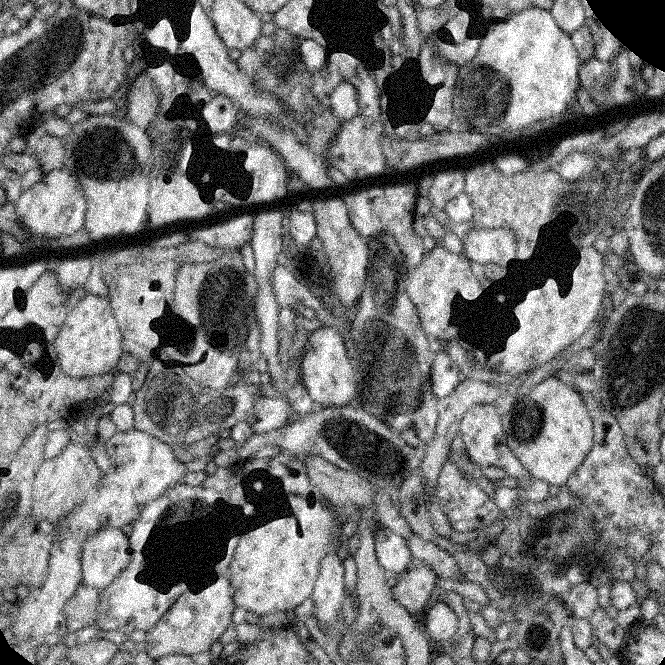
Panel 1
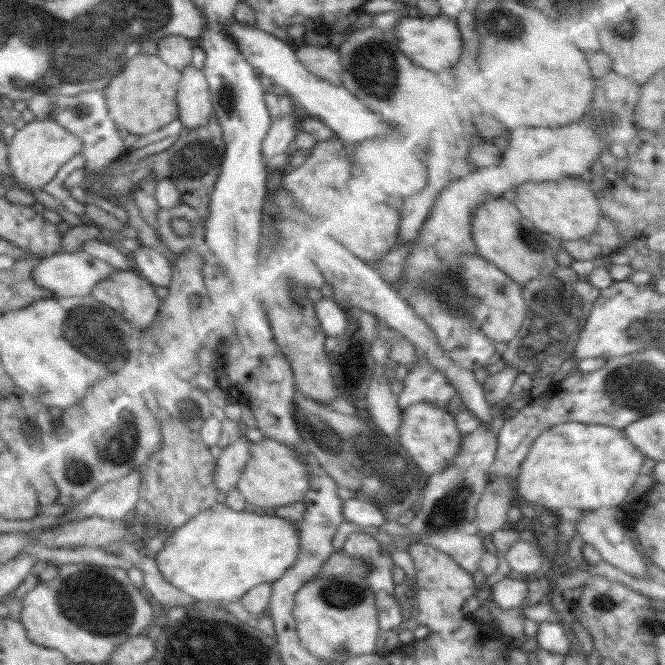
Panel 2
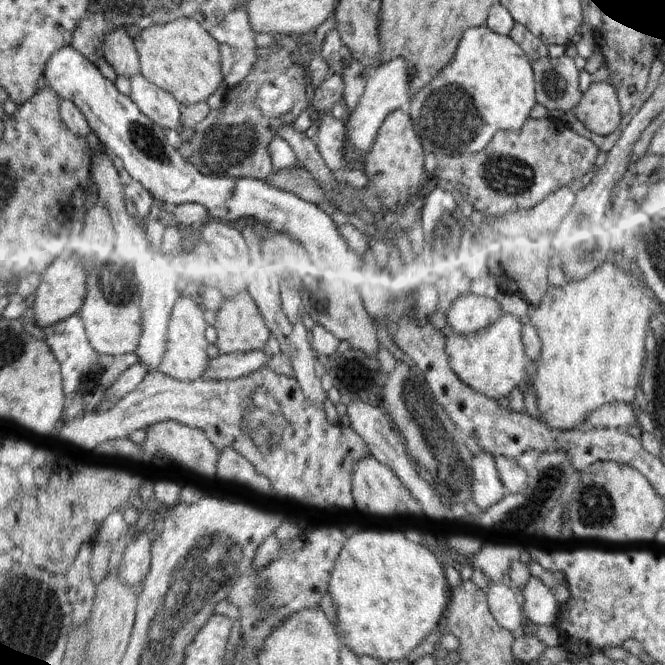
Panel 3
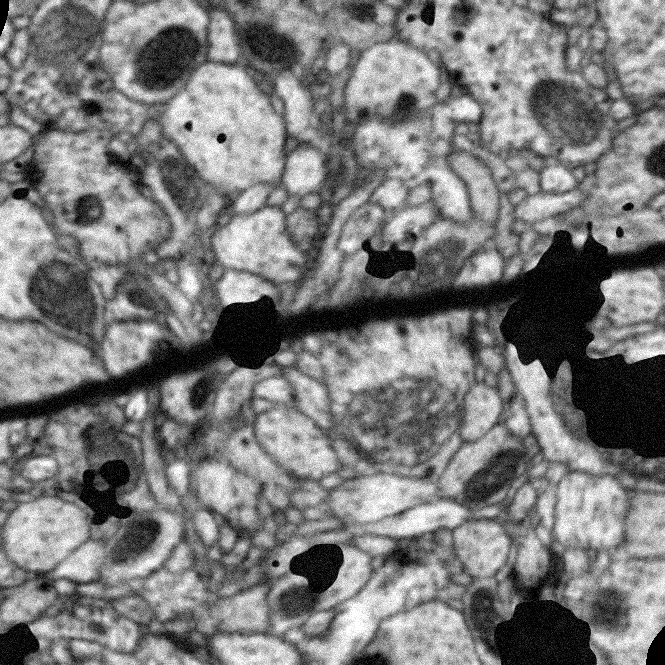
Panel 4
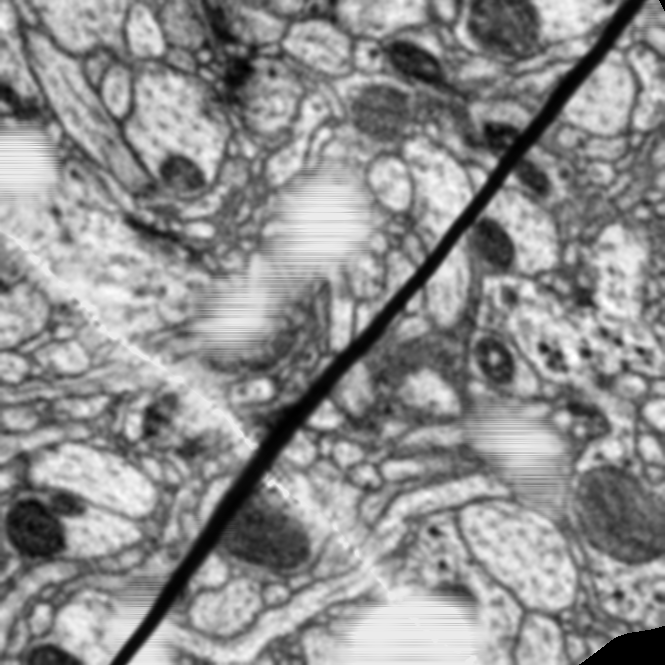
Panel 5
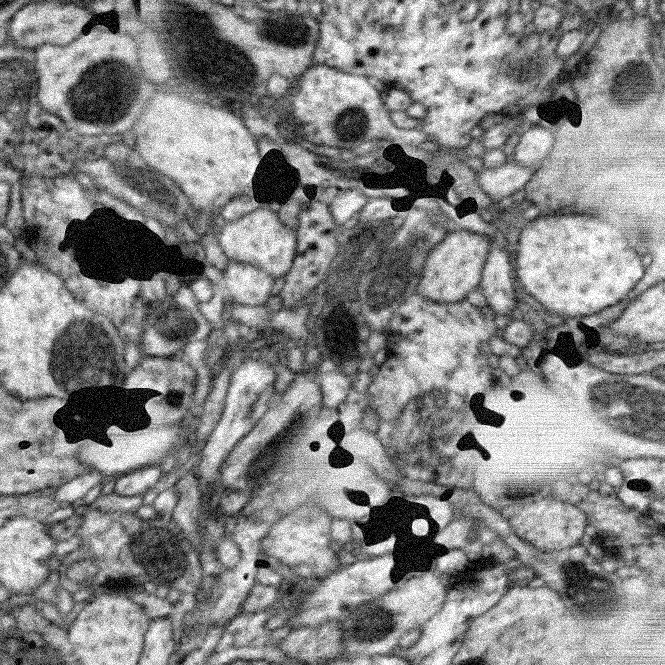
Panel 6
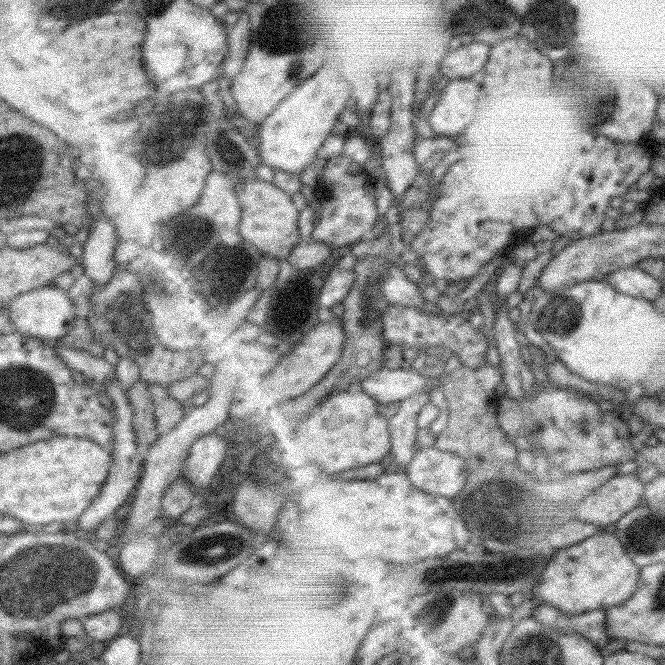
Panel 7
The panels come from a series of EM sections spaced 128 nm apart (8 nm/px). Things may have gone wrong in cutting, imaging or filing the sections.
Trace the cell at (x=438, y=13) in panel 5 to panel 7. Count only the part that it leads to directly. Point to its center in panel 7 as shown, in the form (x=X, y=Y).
(x=592, y=625)

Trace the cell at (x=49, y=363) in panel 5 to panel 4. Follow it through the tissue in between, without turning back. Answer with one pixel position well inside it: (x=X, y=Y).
(x=81, y=565)

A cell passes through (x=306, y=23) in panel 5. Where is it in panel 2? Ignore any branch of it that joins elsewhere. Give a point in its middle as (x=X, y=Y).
(x=12, y=497)

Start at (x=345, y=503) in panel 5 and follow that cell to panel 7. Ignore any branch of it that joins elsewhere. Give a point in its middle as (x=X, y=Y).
(x=119, y=315)

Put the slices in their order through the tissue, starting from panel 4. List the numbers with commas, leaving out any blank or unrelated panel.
4, 6, 3, 2, 1, 7, 5

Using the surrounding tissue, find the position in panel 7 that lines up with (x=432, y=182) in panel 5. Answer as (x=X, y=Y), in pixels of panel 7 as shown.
(x=420, y=518)

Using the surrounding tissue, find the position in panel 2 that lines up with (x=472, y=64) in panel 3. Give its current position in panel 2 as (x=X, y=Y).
(x=35, y=335)

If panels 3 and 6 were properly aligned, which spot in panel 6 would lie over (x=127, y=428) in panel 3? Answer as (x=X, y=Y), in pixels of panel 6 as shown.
(x=500, y=532)

